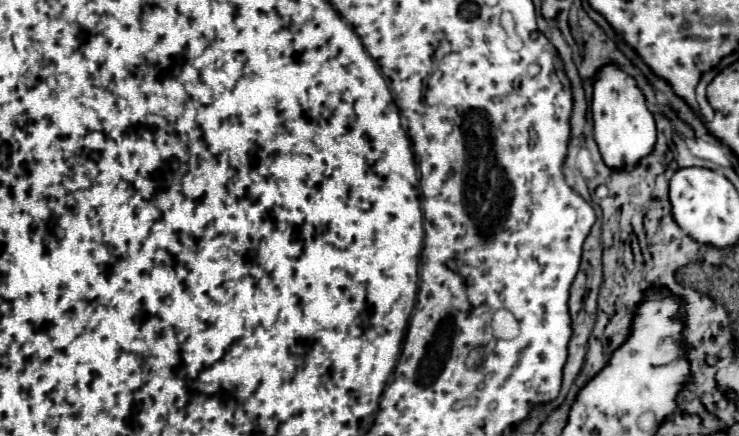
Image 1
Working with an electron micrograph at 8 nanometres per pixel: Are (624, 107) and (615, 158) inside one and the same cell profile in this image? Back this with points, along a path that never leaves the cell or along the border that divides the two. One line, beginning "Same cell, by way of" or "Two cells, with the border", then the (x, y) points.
Same cell, by way of (621, 133)

